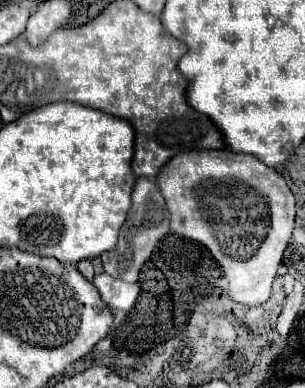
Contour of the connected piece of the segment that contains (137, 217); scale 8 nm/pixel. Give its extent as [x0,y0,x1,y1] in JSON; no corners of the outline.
[101,176,169,282]

